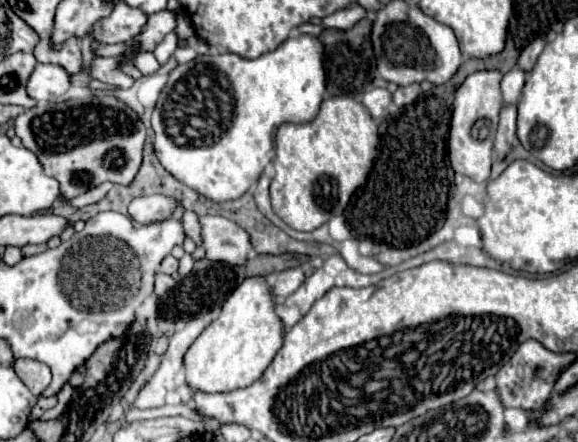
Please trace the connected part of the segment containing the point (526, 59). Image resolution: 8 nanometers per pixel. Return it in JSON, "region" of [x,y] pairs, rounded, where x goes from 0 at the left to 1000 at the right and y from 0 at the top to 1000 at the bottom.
{"region":[[[931,84],[931,88],[924,88],[913,106],[907,106],[907,115],[900,120],[900,133],[896,133],[896,143],[900,143],[900,152],[913,165],[913,161],[920,161],[920,152],[924,152],[924,143],[927,143],[927,133],[931,133],[931,124],[938,120],[938,111],[941,111],[941,88],[938,84]]]}

